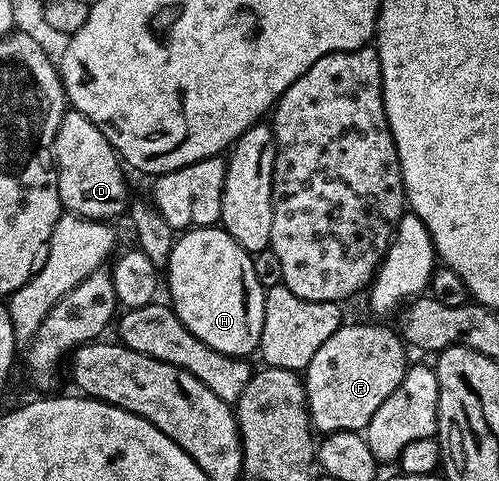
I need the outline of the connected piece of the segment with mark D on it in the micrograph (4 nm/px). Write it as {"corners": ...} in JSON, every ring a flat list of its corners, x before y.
{"corners":[[67,109,54,137,53,156,58,168,60,200,69,213,94,218,98,222,115,220,127,213,132,198,126,187,127,171,104,132,100,132,100,128,96,128,96,124,92,124,92,120,85,118,79,110]]}

